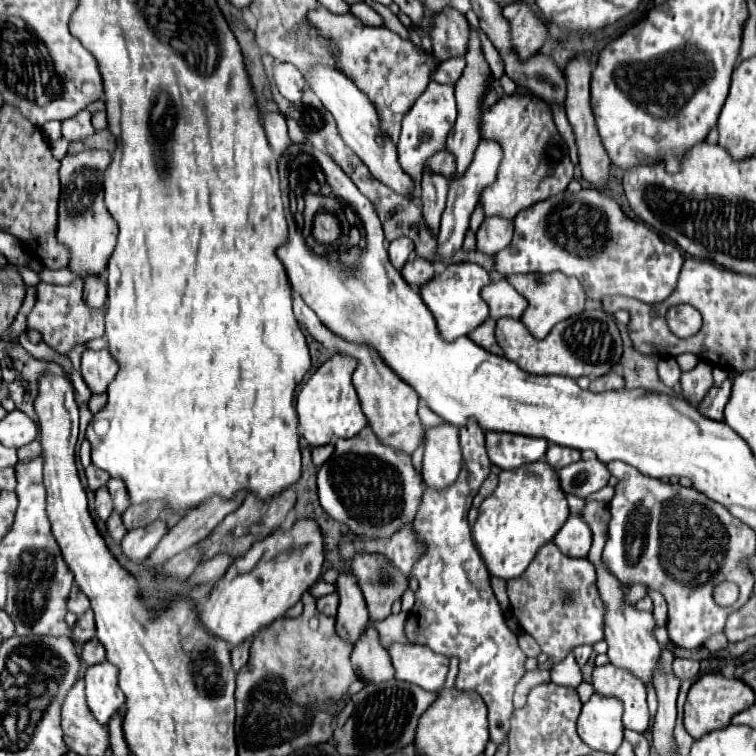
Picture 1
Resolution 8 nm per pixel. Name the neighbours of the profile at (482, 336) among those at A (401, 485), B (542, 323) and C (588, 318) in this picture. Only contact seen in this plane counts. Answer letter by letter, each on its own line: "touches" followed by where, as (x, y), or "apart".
A: apart
B: apart
C: touches (496, 339)

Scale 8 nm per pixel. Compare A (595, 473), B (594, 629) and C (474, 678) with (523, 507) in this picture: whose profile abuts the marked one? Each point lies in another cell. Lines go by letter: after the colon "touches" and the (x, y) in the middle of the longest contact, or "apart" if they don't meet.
A: touches (560, 485)
B: touches (530, 561)
C: touches (479, 552)

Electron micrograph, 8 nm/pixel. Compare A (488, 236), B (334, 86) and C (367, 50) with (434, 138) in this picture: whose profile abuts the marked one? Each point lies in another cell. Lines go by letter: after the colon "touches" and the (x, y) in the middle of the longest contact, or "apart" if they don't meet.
A: apart
B: touches (406, 172)
C: touches (407, 112)

